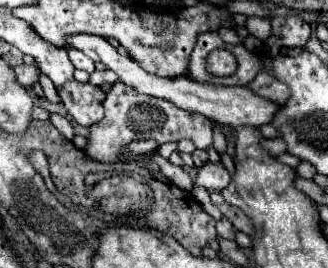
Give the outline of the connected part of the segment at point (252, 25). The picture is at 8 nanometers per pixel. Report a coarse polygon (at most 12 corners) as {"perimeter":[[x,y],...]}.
{"perimeter":[[252,16],[246,21],[249,35],[266,42],[271,35],[267,18]]}

